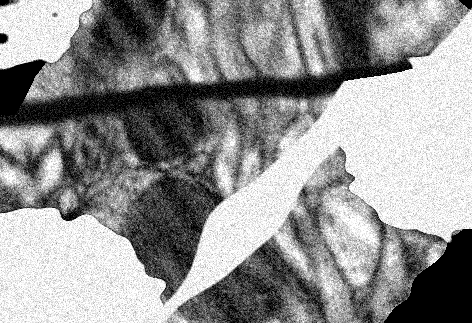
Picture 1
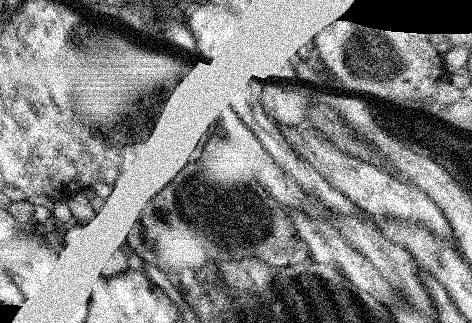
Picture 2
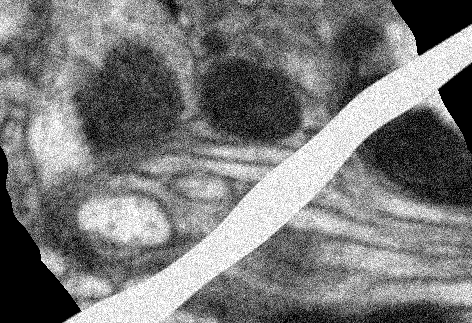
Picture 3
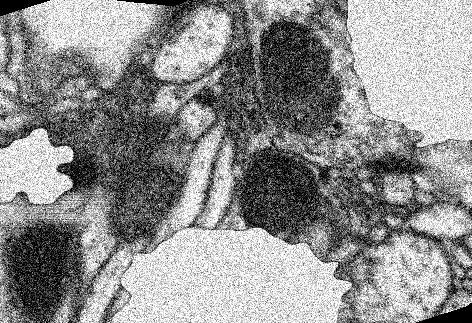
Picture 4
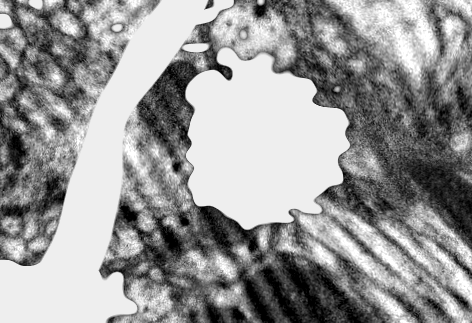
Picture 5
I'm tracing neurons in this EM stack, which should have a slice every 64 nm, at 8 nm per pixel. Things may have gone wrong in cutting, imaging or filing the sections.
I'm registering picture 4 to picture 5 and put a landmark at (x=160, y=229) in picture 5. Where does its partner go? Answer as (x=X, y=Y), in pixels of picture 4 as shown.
(x=353, y=180)

